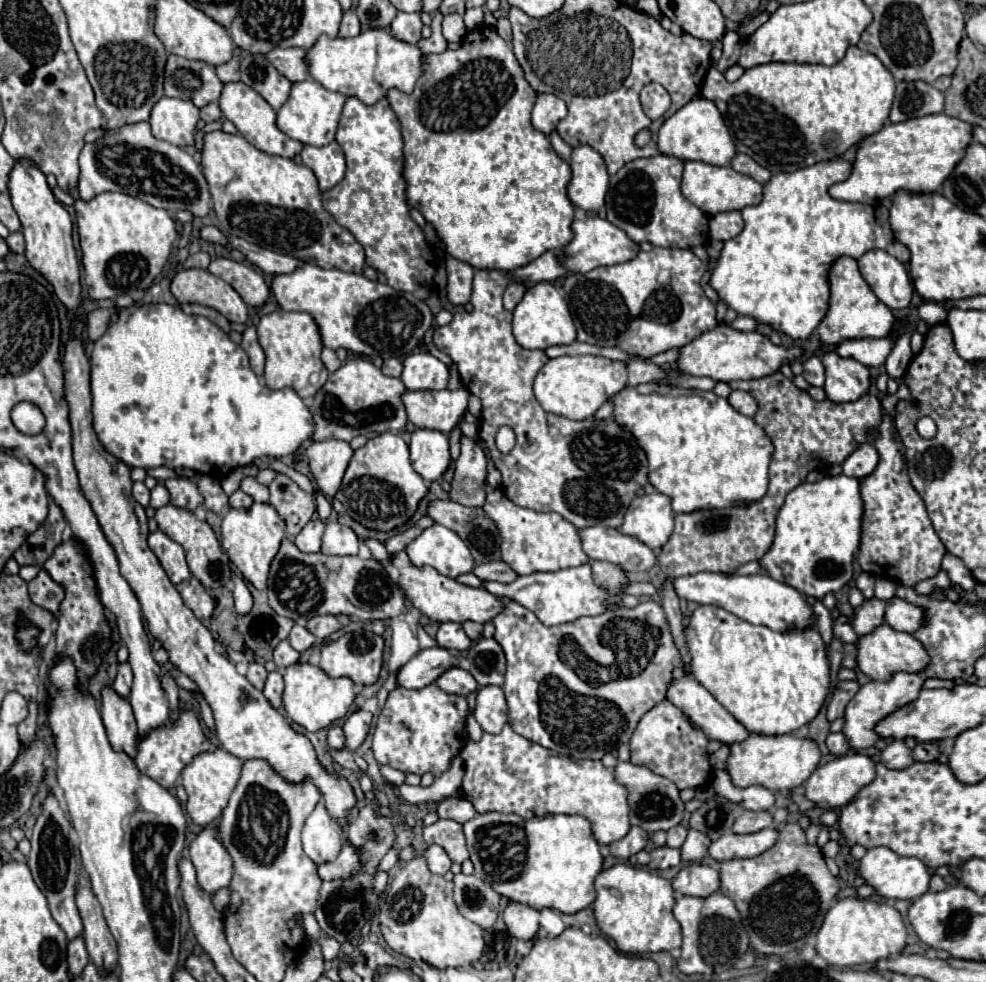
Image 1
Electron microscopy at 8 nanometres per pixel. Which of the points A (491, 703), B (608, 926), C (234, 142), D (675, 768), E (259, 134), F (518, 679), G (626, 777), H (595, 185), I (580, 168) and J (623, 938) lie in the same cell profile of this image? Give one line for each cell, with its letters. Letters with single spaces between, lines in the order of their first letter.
A
B J
C
D
E
F
G
H I

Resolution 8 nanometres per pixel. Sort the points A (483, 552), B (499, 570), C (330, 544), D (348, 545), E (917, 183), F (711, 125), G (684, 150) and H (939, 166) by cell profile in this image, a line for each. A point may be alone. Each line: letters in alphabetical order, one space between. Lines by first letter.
A
B
C D
E H
F G

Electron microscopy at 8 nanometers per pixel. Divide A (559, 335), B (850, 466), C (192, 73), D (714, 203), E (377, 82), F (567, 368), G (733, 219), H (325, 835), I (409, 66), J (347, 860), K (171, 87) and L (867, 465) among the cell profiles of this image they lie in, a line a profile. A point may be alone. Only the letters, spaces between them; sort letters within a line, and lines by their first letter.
A
B L
C K
D
E I
F
G
H
J

